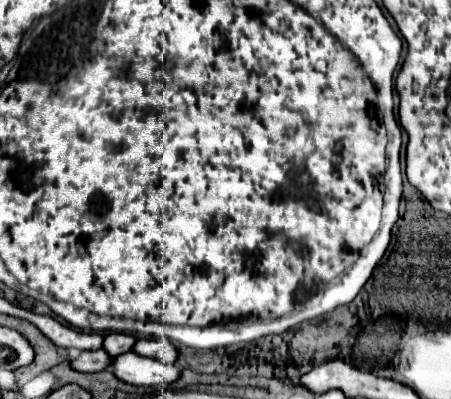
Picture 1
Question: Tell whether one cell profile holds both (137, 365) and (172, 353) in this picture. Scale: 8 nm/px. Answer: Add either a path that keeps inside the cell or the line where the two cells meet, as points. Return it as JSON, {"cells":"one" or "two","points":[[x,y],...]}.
{"cells":"two","points":[[133,351],[140,356],[153,358],[168,364]]}

